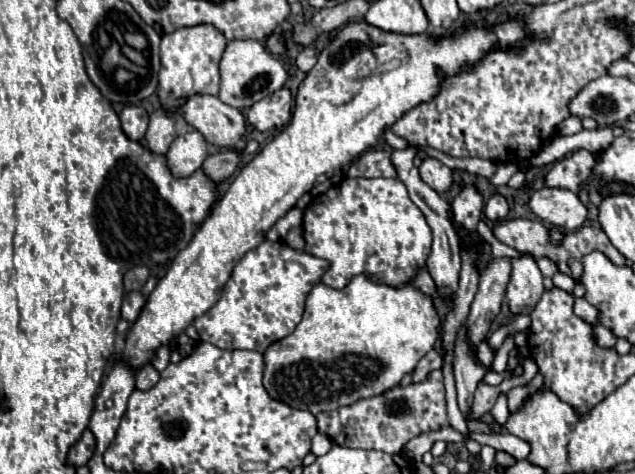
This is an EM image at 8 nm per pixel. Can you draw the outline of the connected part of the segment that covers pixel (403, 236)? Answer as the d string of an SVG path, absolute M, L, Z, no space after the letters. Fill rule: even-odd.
M346 178L312 200L304 212L302 226L306 252L330 262L330 270L322 276L322 282L332 288L344 288L352 276L362 272L370 272L374 280L384 280L386 284L406 284L406 280L412 280L414 272L426 264L432 244L432 232L426 218L410 200L406 186L398 178Z

